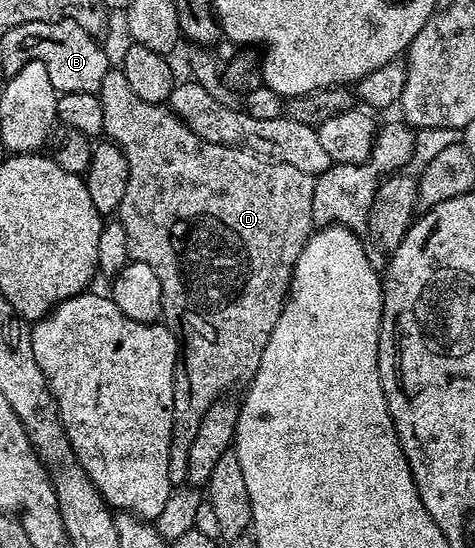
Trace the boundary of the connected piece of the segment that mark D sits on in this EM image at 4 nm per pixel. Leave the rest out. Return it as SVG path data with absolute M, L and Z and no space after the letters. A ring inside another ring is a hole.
M109 70L106 78L102 78L102 86L98 93L102 102L102 118L107 139L117 144L126 154L126 162L130 170L130 178L126 182L126 194L120 203L118 219L126 230L126 246L132 260L146 262L154 274L158 274L158 283L162 286L162 317L163 323L176 335L178 341L178 375L174 382L174 422L170 438L170 454L168 455L168 477L173 486L180 486L188 479L186 462L188 451L194 442L194 434L198 434L198 426L202 426L202 414L210 410L216 400L221 399L235 384L243 385L251 381L252 375L258 370L258 362L262 362L262 350L266 350L266 342L270 342L270 334L274 330L274 322L278 322L284 301L288 298L288 287L292 285L294 266L306 246L308 237L313 235L312 203L314 202L315 176L304 176L302 182L292 180L294 173L288 164L279 164L273 160L264 160L245 148L231 148L225 144L206 142L198 138L184 125L183 120L176 117L175 112L164 104L142 102L134 90L130 90L130 82L126 82L123 71ZM272 176L272 184L266 181Z

